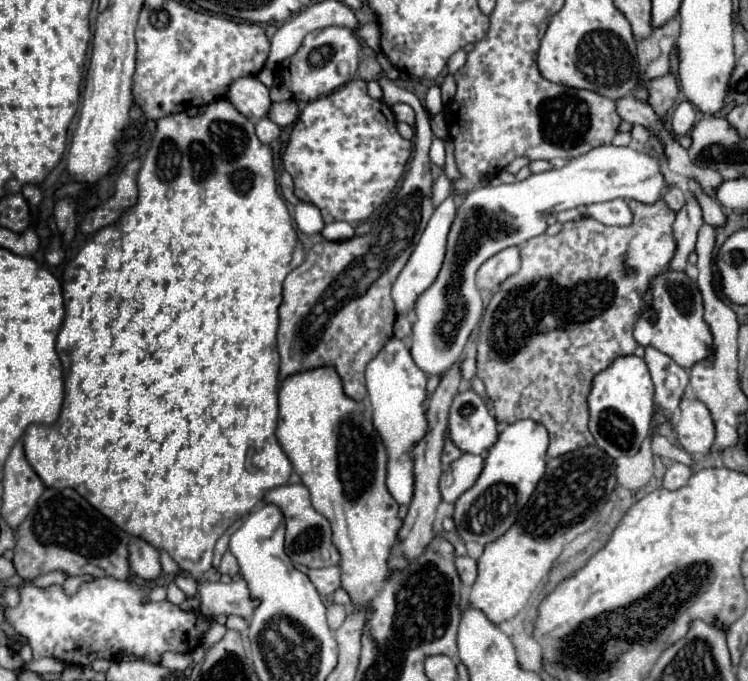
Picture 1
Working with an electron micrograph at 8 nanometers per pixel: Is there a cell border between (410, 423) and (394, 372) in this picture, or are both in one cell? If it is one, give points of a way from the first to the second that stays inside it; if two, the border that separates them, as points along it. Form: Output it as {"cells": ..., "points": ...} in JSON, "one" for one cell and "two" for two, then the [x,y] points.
{"cells":"one","points":[[402,398]]}

